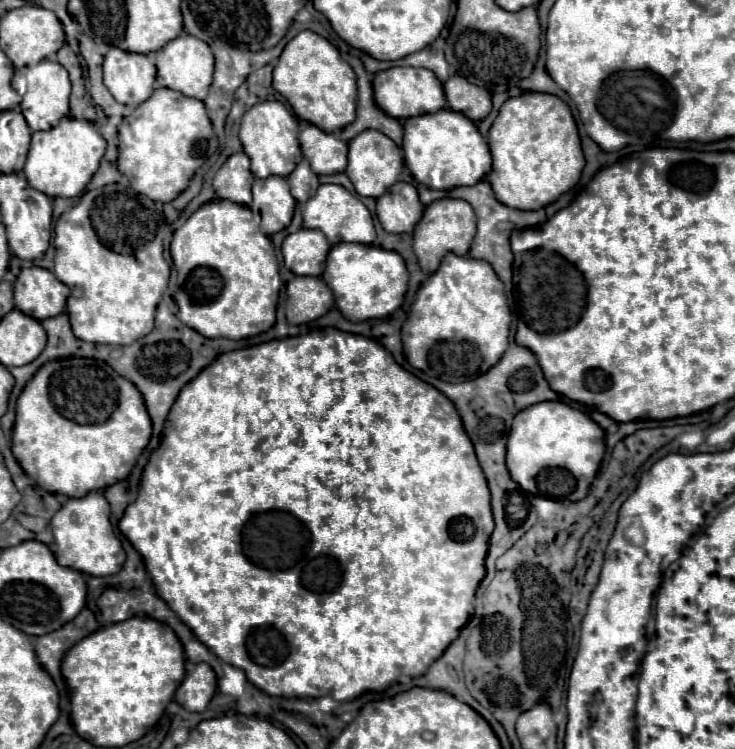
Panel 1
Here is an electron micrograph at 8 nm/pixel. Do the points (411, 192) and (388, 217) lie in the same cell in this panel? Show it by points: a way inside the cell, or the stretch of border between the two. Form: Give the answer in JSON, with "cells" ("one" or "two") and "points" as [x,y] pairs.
{"cells":"one","points":[[406,206]]}

